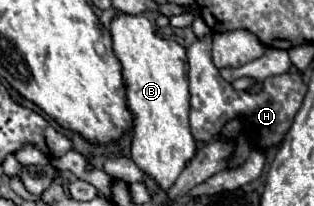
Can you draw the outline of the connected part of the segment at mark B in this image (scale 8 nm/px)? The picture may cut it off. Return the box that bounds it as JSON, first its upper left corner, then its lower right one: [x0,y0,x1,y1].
[111,16,195,190]

